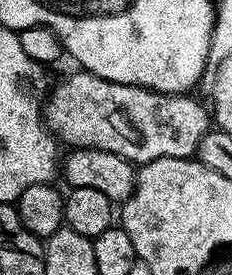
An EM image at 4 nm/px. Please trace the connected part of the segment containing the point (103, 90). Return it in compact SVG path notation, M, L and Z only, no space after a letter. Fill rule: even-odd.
M75 70L72 76L67 76L55 89L50 89L51 97L46 97L41 108L41 115L52 136L62 142L68 149L88 148L89 150L109 150L109 154L117 154L131 161L136 166L148 164L150 160L172 156L191 158L198 153L207 132L212 127L213 120L207 112L194 100L194 95L178 92L155 92L151 88L109 82L97 74L86 70Z

